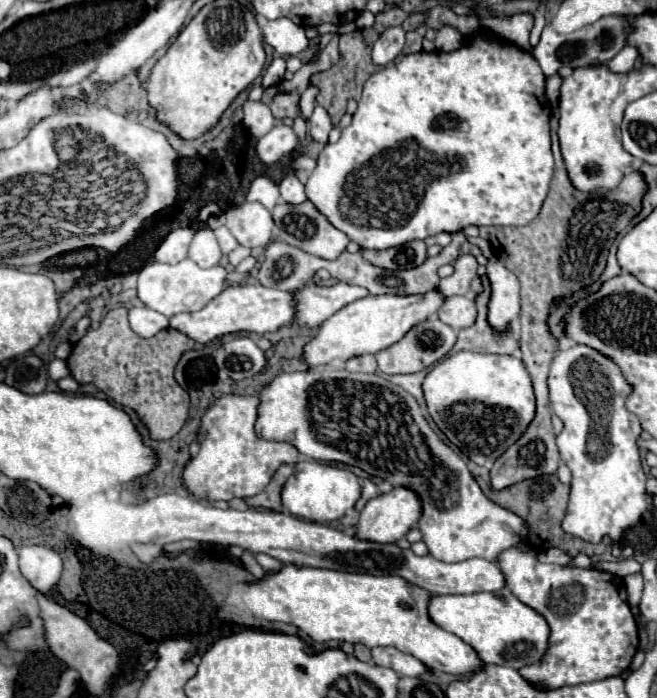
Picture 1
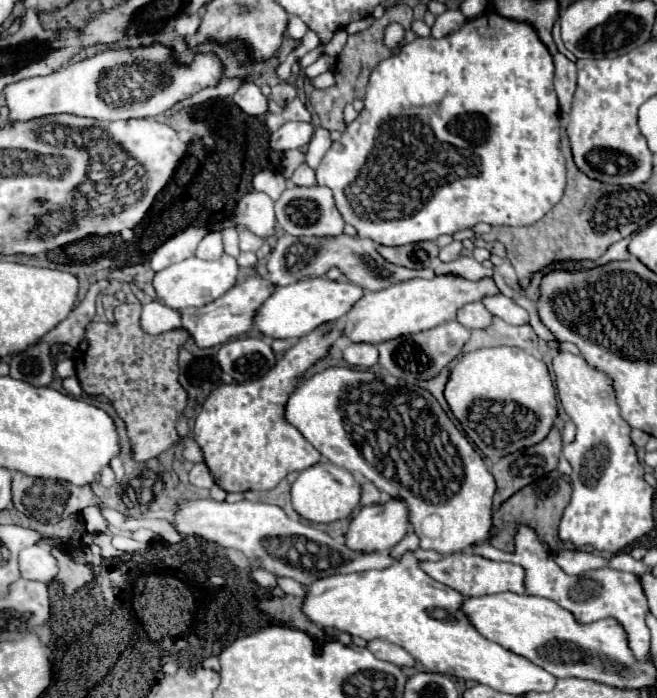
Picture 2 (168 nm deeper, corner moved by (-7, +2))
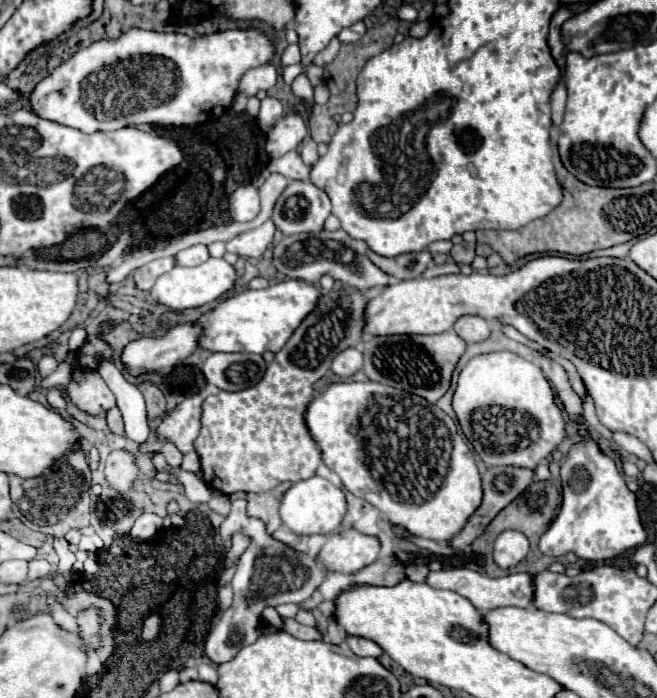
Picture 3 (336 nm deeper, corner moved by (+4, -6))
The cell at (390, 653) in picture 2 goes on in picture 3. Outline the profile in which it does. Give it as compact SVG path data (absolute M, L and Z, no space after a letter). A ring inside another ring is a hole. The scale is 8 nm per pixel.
M345 635L345 643L347 647L359 655L359 657L379 657L383 651L375 641L369 641L365 637L353 637L353 635Z

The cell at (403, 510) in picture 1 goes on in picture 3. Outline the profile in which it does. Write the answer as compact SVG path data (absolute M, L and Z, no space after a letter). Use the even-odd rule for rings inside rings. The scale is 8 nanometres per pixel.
M347 529L327 539L319 551L319 561L327 571L351 575L373 563L379 555L379 549L381 545L377 539L355 529Z

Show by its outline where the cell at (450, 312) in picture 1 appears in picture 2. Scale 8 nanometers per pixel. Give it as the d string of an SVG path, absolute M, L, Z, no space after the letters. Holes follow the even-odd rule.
M468 303L458 311L458 323L464 325L466 329L484 329L492 321L490 311L480 303Z

